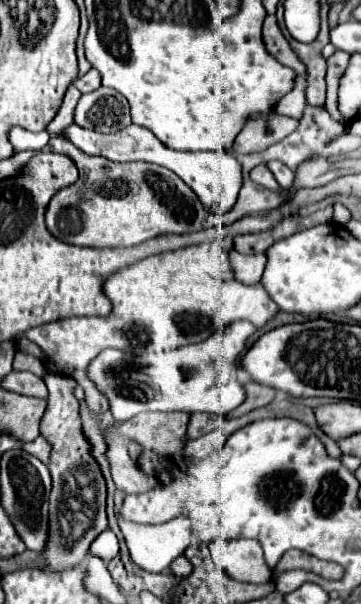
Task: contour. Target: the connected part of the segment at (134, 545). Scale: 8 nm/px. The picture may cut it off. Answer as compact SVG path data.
M117 490L114 498L114 510L117 521L119 521L119 527L121 527L121 533L125 537L125 543L127 543L131 559L133 559L135 565L139 565L141 569L145 569L149 573L161 573L163 569L167 569L173 563L173 559L177 559L179 555L183 555L185 547L189 545L189 535L191 535L191 531L189 531L189 519L187 517L179 517L179 519L171 519L171 521L161 523L161 525L131 523L131 521L123 519L120 513L123 497L125 497L125 493Z

